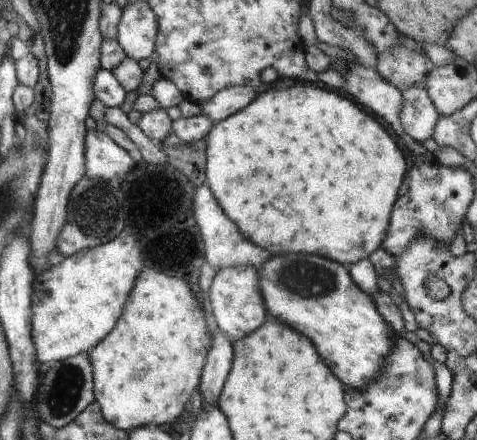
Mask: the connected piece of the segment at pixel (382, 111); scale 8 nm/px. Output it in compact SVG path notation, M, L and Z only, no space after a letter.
M339 47L337 50L329 50L329 52L325 52L325 54L328 54L329 58L331 58L332 70L339 72L345 79L345 82L347 82L347 88L349 88L348 92L355 98L354 100L359 102L361 106L373 110L375 116L385 118L385 122L393 128L395 134L398 134L399 138L407 144L407 148L413 152L417 163L431 163L435 161L435 156L423 147L423 143L416 141L404 131L402 122L400 121L404 101L402 92L391 83L388 83L376 70L374 71L361 66L358 63L358 58L349 49L343 49L345 48Z

